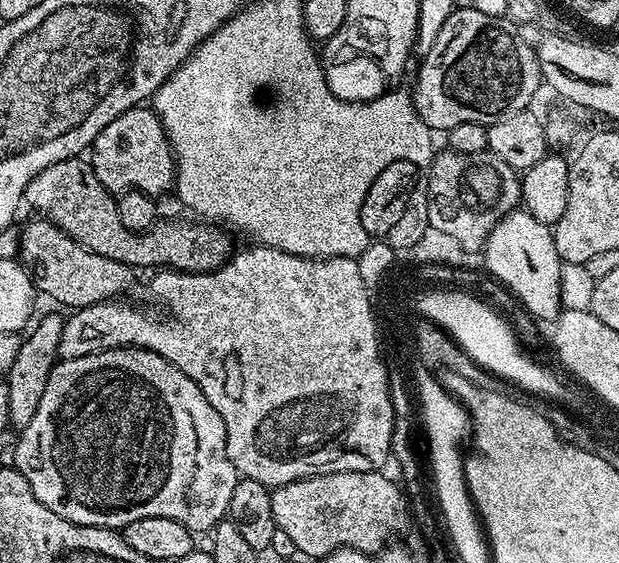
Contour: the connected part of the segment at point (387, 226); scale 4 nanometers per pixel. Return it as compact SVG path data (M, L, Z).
M408 161L389 163L389 167L377 175L373 187L369 187L369 195L365 195L361 223L368 238L384 241L390 249L396 251L411 251L425 236L428 227L427 182L420 166Z

